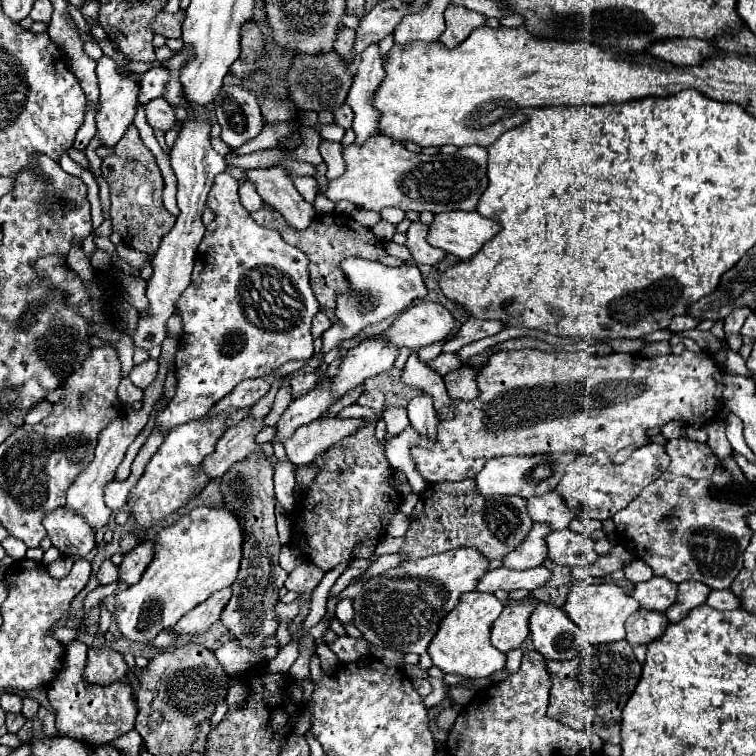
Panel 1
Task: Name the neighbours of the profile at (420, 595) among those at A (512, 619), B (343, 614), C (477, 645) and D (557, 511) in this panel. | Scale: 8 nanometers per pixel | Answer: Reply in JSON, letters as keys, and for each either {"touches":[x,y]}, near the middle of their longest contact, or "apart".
{"A":"apart","B":{"touches":[354,611]},"C":{"touches":[445,617]},"D":"apart"}

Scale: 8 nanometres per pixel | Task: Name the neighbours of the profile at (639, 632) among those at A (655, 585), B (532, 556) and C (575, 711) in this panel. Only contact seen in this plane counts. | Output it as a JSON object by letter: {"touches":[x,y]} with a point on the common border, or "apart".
{"A":{"touches":[652,610]},"B":"apart","C":{"touches":[628,643]}}

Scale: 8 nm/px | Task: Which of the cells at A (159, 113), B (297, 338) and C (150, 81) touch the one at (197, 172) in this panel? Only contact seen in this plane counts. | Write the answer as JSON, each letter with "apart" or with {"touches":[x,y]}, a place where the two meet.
{"A":{"touches":[167,101]},"B":{"touches":[192,269]},"C":{"touches":[168,76]}}

